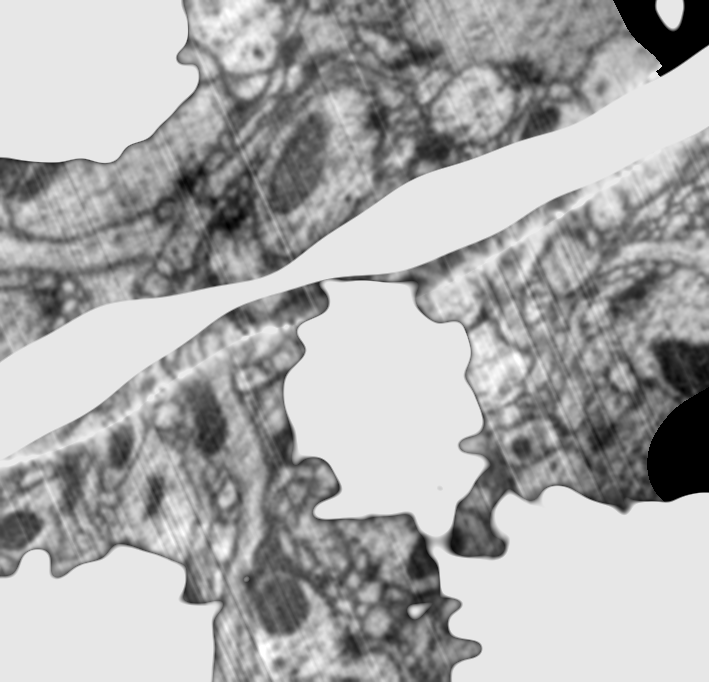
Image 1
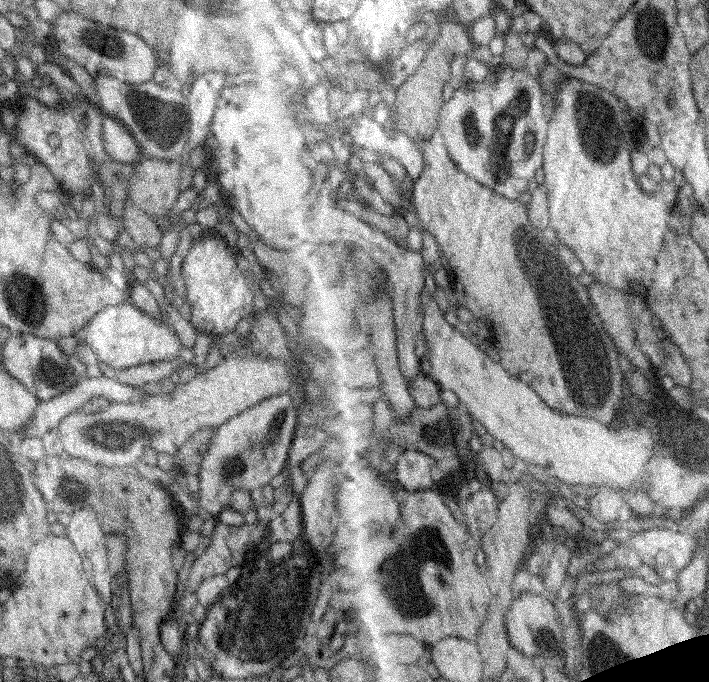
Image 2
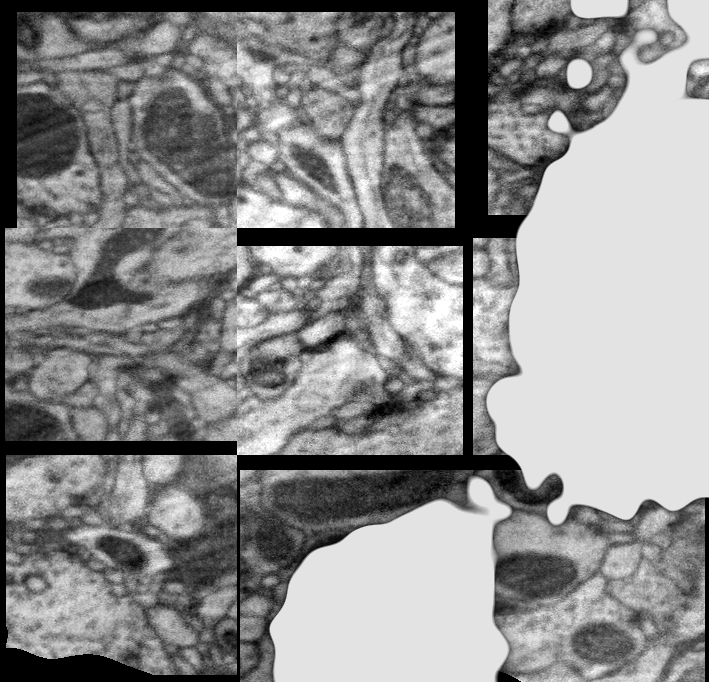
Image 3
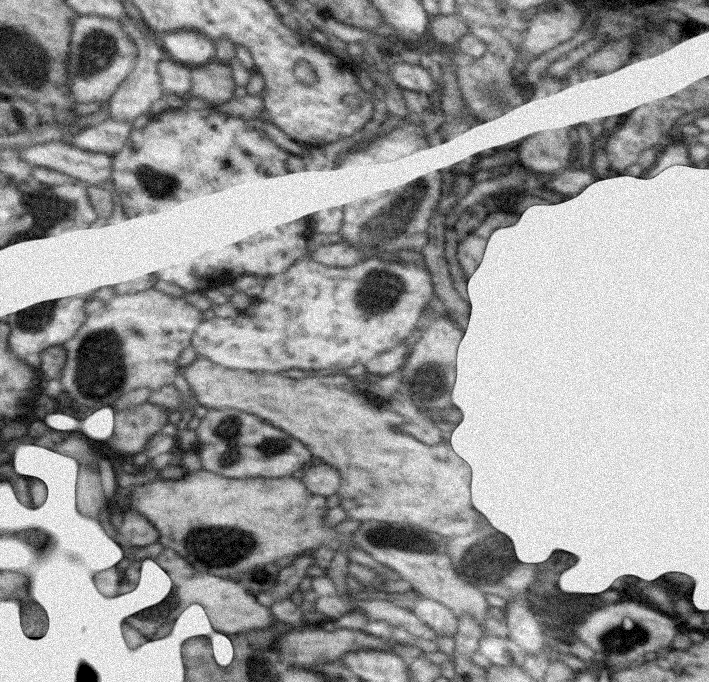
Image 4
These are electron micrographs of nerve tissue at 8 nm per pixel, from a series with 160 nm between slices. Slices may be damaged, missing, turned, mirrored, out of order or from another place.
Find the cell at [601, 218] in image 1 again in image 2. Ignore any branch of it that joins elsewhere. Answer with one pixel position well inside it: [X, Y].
[119, 144]

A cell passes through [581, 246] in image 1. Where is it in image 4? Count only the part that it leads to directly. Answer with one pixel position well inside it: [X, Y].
[214, 84]

